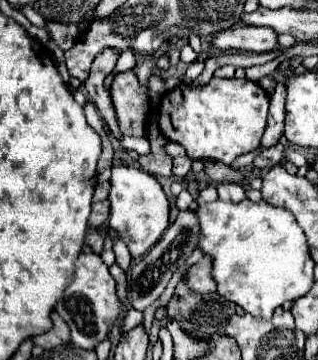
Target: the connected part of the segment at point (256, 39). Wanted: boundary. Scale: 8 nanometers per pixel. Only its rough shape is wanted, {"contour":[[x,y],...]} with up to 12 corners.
{"contour":[[234,26],[212,40],[220,50],[270,52],[278,32]]}

